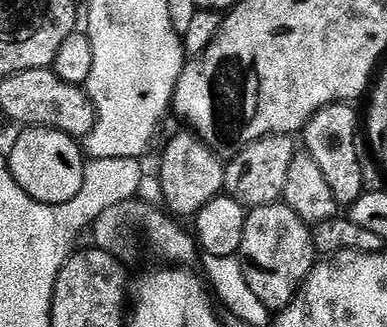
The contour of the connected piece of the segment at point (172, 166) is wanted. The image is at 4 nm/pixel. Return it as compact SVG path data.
M183 132L165 147L160 157L160 193L164 196L163 204L169 214L180 219L192 219L198 211L202 211L202 207L206 207L206 203L210 203L210 199L224 193L226 165L195 133Z

